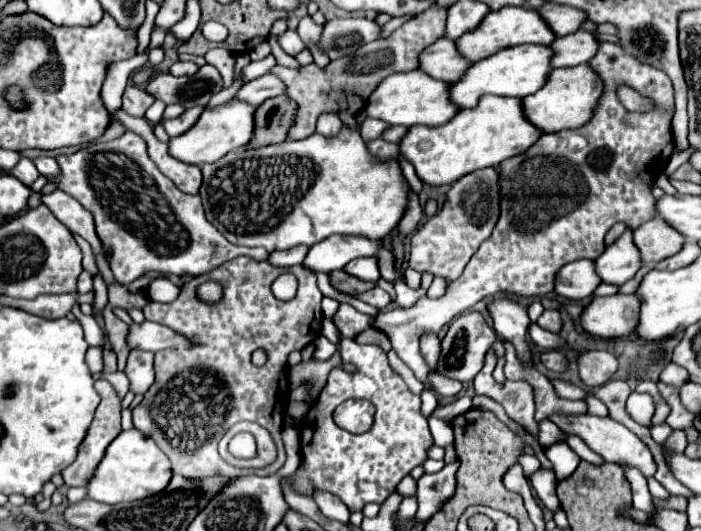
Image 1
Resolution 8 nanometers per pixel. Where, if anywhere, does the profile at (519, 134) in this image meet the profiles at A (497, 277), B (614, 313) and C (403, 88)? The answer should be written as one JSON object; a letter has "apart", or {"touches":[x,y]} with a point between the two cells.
{"A":{"touches":[521,152]},"B":"apart","C":{"touches":[435,126]}}

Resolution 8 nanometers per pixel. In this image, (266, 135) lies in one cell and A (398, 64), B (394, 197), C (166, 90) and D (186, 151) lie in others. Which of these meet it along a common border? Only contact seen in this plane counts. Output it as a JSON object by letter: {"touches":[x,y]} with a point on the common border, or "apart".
{"A":{"touches":[294,115]},"B":{"touches":[266,145]},"C":"apart","D":{"touches":[253,126]}}

